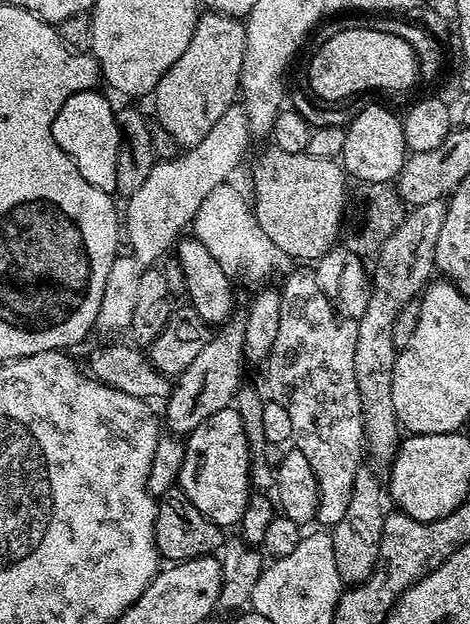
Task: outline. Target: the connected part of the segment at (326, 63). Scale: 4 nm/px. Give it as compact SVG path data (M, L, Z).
M346 26L346 31L335 32L309 59L309 87L329 103L360 91L405 91L418 79L417 58L411 45L403 37L375 29Z

